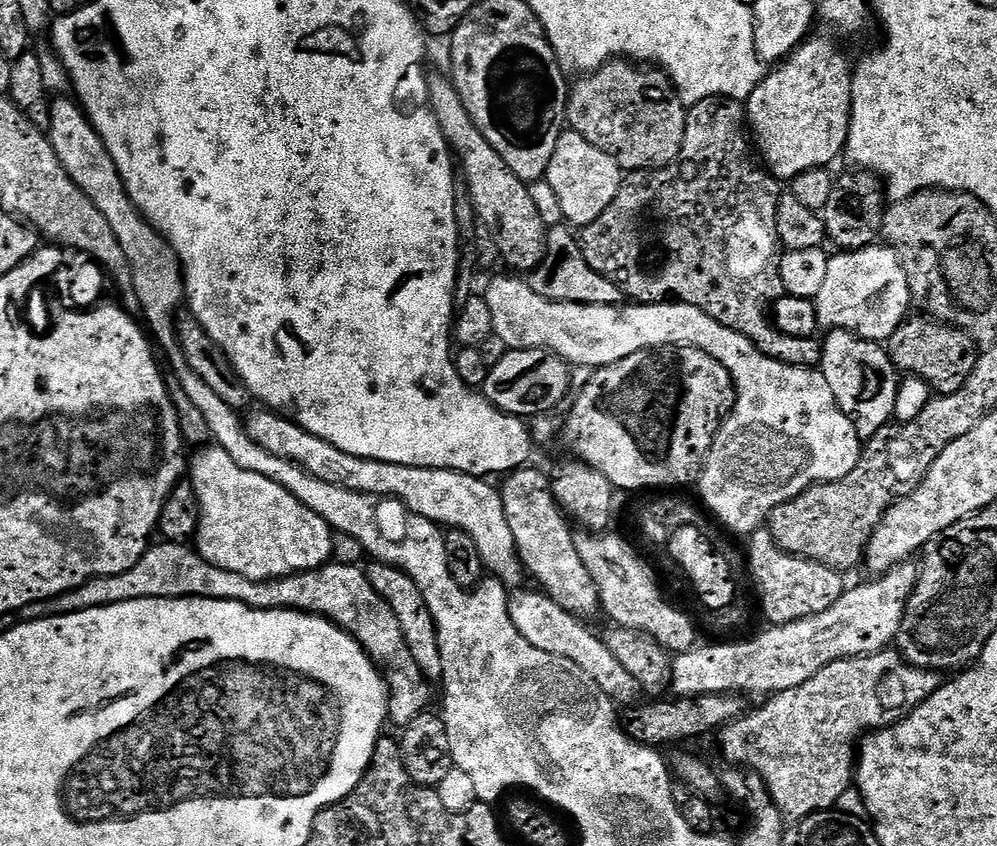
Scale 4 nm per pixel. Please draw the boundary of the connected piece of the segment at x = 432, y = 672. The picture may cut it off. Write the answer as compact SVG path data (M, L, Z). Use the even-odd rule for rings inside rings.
M383 562L370 564L366 568L370 586L374 586L376 593L394 610L394 614L398 617L398 626L402 626L406 646L410 646L410 654L414 658L414 662L418 662L418 670L422 670L422 674L429 682L443 681L442 654L438 650L436 623L426 606L426 598L422 598L422 590L418 590L418 586L414 586L414 578L410 578L395 564Z

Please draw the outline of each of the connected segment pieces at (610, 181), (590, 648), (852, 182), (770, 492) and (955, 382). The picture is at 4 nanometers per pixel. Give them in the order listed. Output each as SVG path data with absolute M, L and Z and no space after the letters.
M565 130L558 138L558 146L554 146L554 158L550 158L546 177L562 205L565 221L577 229L602 218L606 206L614 202L624 178L625 173L618 162L610 158L610 154L598 150L598 146L586 142L582 134L571 130Z
M516 590L509 595L508 609L514 626L518 626L518 634L522 634L530 646L538 646L538 650L546 650L546 654L570 658L570 662L582 666L582 670L586 670L586 674L590 674L590 678L594 678L594 682L598 682L598 686L602 686L602 690L606 690L608 697L615 700L617 705L631 705L631 700L641 695L640 683L626 670L626 666L622 666L622 662L618 662L618 658L614 658L603 639L584 625L587 623L581 617L571 616L562 610L562 606L545 596L543 591L524 591Z
M851 171L833 183L830 202L826 202L822 213L827 239L833 240L840 250L866 248L877 243L886 211L886 189L880 177L875 172Z
M500 276L488 284L486 291L488 309L495 336L506 342L508 349L547 349L560 356L569 365L588 366L593 370L605 368L630 354L638 354L643 348L697 348L710 358L722 362L736 387L736 405L720 421L716 437L700 469L698 489L704 499L703 507L713 512L722 523L736 532L751 534L767 521L768 516L782 502L798 498L807 488L825 484L838 478L846 478L862 451L862 437L856 432L852 420L836 404L830 385L820 370L795 368L772 360L759 352L741 332L730 330L710 318L698 306L665 302L662 304L629 303L627 306L590 306L589 304L556 304L530 290L523 280L511 280Z
M924 314L914 316L905 318L898 330L894 330L886 342L887 354L901 373L925 380L933 393L948 396L961 388L974 370L978 355L977 337L955 324L946 324Z

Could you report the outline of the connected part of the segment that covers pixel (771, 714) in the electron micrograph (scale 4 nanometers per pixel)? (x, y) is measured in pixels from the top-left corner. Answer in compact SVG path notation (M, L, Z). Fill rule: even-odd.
M896 650L830 662L830 666L818 670L810 682L802 682L802 686L769 695L761 708L753 712L751 709L731 724L725 724L718 732L720 748L725 758L732 763L729 765L751 770L763 778L770 798L785 818L792 822L804 820L815 812L835 809L839 805L836 803L847 794L848 787L853 787L858 741L862 734L896 724L922 701L930 698L930 694L934 694L941 683L937 673L912 667Z

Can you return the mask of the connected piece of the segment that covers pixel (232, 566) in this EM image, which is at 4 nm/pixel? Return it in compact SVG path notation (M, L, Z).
M204 446L190 456L186 472L194 486L194 494L200 507L200 525L196 531L194 547L206 562L222 566L232 574L242 574L251 580L277 580L295 572L309 572L322 568L332 560L334 530L322 517L314 514L294 494L290 494L278 482L254 474L254 470L242 470L226 450L219 446Z

